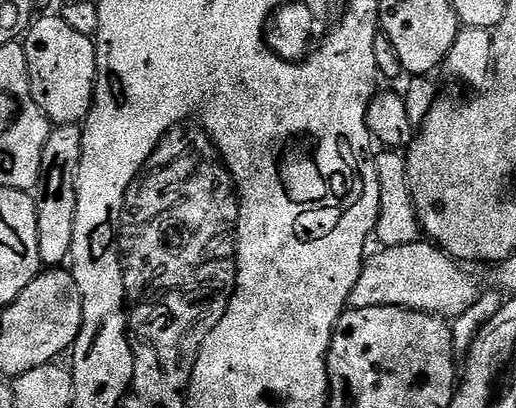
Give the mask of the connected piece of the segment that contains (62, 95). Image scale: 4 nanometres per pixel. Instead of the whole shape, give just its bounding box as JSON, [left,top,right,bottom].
[23,16,97,126]

